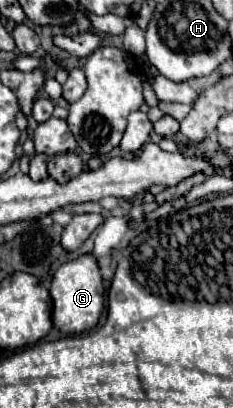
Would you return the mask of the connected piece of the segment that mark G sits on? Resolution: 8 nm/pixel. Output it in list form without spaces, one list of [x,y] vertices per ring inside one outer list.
[[[86,253],[74,261],[60,265],[50,285],[50,297],[52,297],[52,321],[60,331],[84,333],[94,329],[104,309],[104,279],[96,257],[92,253]]]

